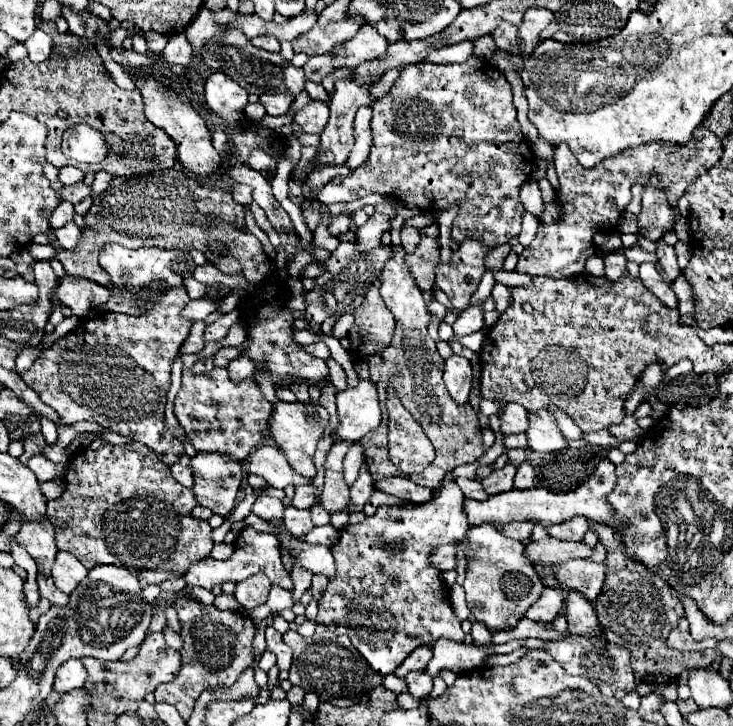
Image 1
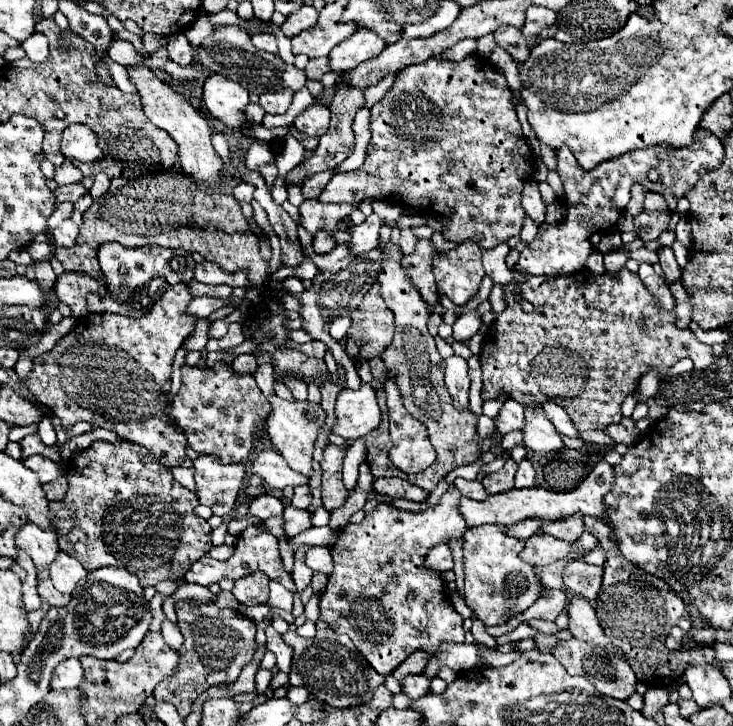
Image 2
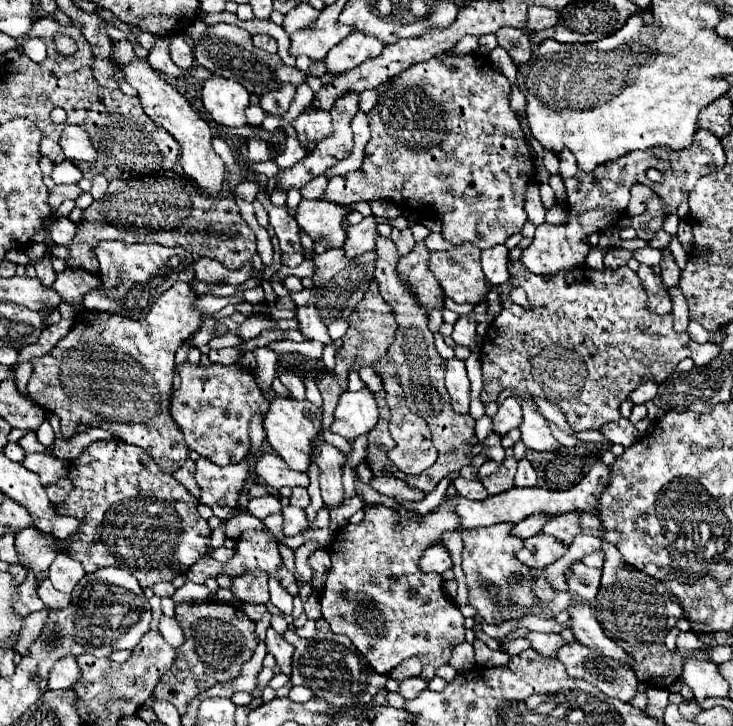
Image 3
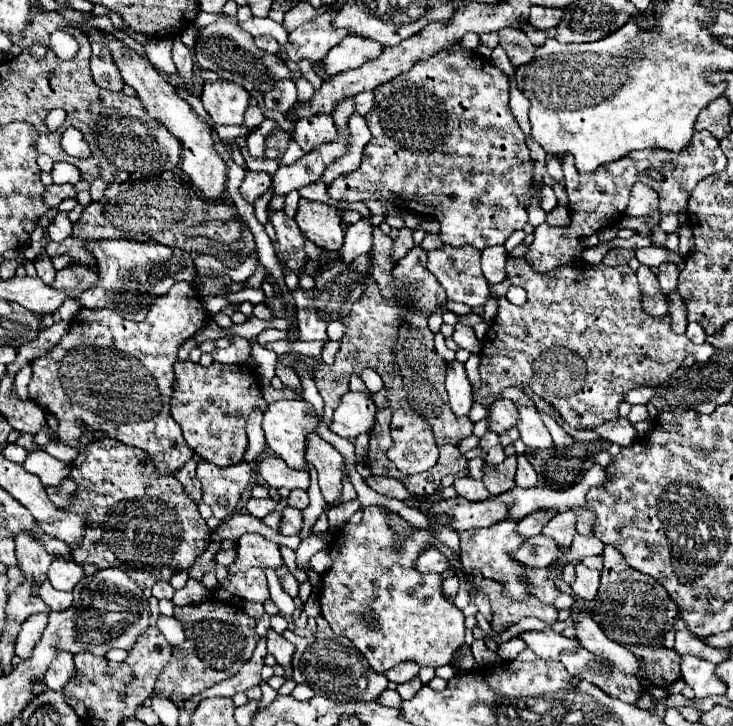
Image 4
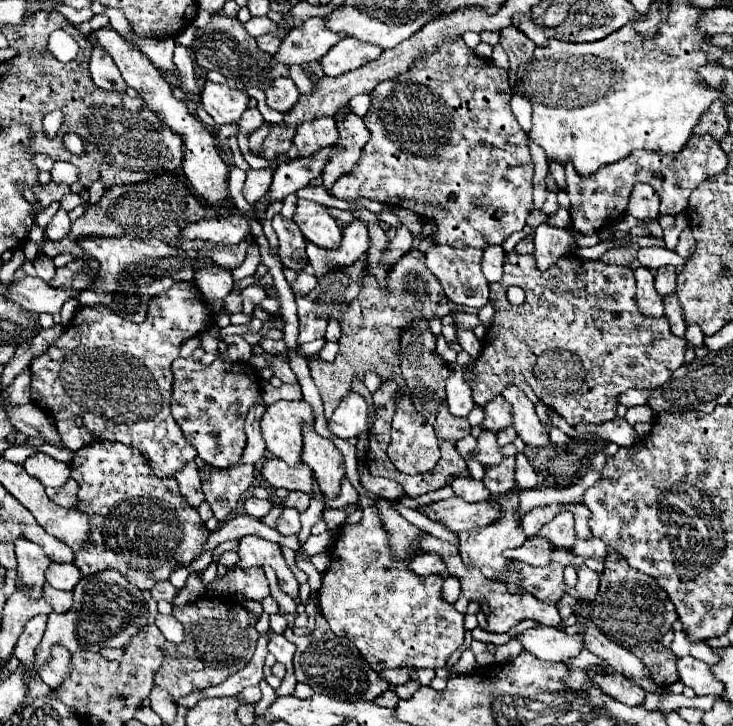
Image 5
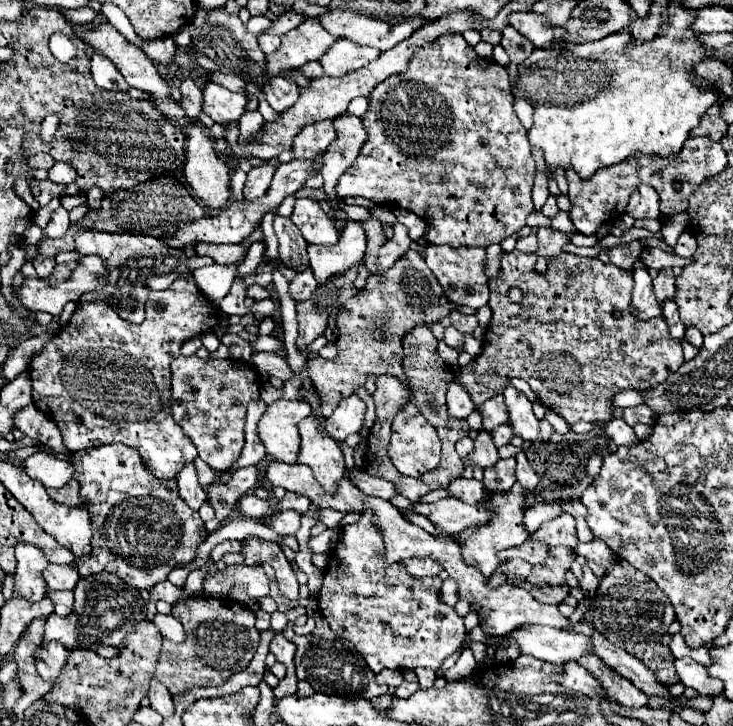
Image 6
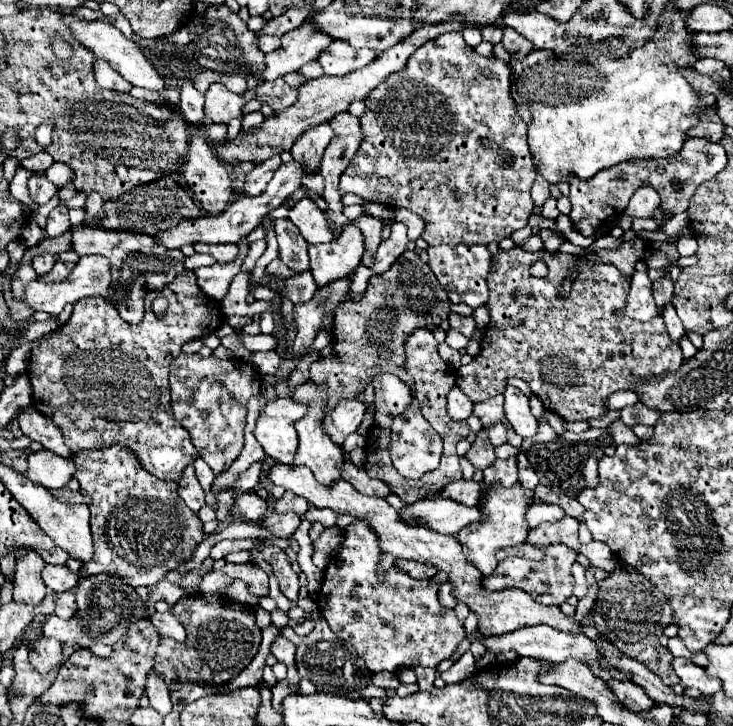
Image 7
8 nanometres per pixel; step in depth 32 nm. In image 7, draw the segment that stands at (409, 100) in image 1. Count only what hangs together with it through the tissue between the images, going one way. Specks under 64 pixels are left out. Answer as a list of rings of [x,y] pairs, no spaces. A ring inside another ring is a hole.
[[[448,32],[448,34],[438,36],[432,42],[424,44],[422,48],[418,48],[412,54],[404,72],[396,72],[396,74],[388,76],[382,84],[378,84],[372,90],[372,94],[366,98],[366,112],[362,114],[360,124],[364,128],[364,140],[360,144],[360,152],[356,152],[356,156],[352,158],[352,164],[340,176],[340,188],[338,190],[342,196],[344,194],[356,194],[356,196],[370,200],[370,202],[386,204],[392,208],[412,210],[414,214],[418,214],[426,222],[422,238],[430,246],[438,246],[438,244],[448,244],[452,248],[458,244],[468,244],[468,246],[484,244],[484,246],[488,246],[490,242],[502,242],[512,232],[516,232],[528,224],[528,216],[534,210],[534,202],[530,198],[530,188],[532,188],[532,182],[536,178],[536,168],[534,168],[532,154],[530,154],[530,148],[526,142],[526,124],[516,114],[516,104],[510,96],[510,66],[496,60],[496,58],[478,56],[464,42],[460,32]]]

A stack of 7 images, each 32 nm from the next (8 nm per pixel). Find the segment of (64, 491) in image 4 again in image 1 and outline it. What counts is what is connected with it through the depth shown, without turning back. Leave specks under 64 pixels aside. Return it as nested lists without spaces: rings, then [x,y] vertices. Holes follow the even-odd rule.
[[[56,478],[56,480],[42,482],[42,484],[40,484],[40,490],[42,490],[42,494],[44,494],[48,500],[54,500],[54,498],[58,498],[58,496],[64,492],[64,480],[62,480],[62,478]]]

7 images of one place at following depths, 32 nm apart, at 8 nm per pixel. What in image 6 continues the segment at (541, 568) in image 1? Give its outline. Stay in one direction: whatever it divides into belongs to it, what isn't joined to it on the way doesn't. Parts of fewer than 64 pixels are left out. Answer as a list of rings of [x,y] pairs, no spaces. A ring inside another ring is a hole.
[[[584,566],[584,568],[582,568],[580,590],[584,592],[584,596],[586,596],[586,598],[592,598],[592,596],[596,594],[596,588],[598,588],[598,578],[596,578],[596,574],[594,574],[588,566]]]

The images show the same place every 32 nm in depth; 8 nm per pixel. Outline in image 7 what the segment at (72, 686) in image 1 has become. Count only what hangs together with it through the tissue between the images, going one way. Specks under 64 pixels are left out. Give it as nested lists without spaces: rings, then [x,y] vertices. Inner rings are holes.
[[[40,636],[38,640],[32,640],[32,666],[42,676],[48,676],[52,670],[60,668],[64,654],[62,654],[62,644],[58,640],[48,640]]]

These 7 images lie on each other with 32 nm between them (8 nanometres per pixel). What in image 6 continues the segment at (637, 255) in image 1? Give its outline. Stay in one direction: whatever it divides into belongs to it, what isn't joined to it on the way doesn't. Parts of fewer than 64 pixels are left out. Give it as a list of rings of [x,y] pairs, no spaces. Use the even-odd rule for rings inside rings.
[[[644,248],[640,252],[640,262],[650,270],[660,270],[660,268],[674,268],[674,266],[686,266],[692,262],[692,258],[680,258],[678,254],[660,250],[660,248]]]

